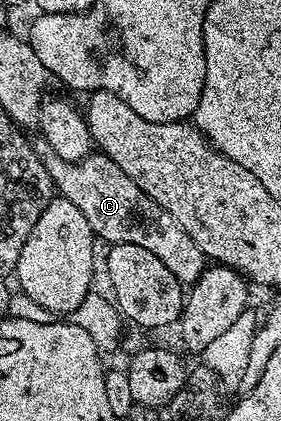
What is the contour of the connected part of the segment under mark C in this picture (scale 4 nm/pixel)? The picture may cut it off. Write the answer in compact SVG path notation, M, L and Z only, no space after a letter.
M39 138L33 147L38 156L43 157L43 165L49 174L54 191L64 196L81 214L85 214L85 222L95 232L100 241L107 240L108 245L132 244L142 246L151 251L155 257L165 262L169 274L177 278L180 284L190 286L201 278L205 267L205 257L197 242L181 230L181 226L162 208L157 201L149 198L117 162L113 162L102 154L92 154L83 160L62 160L49 146L49 142Z

